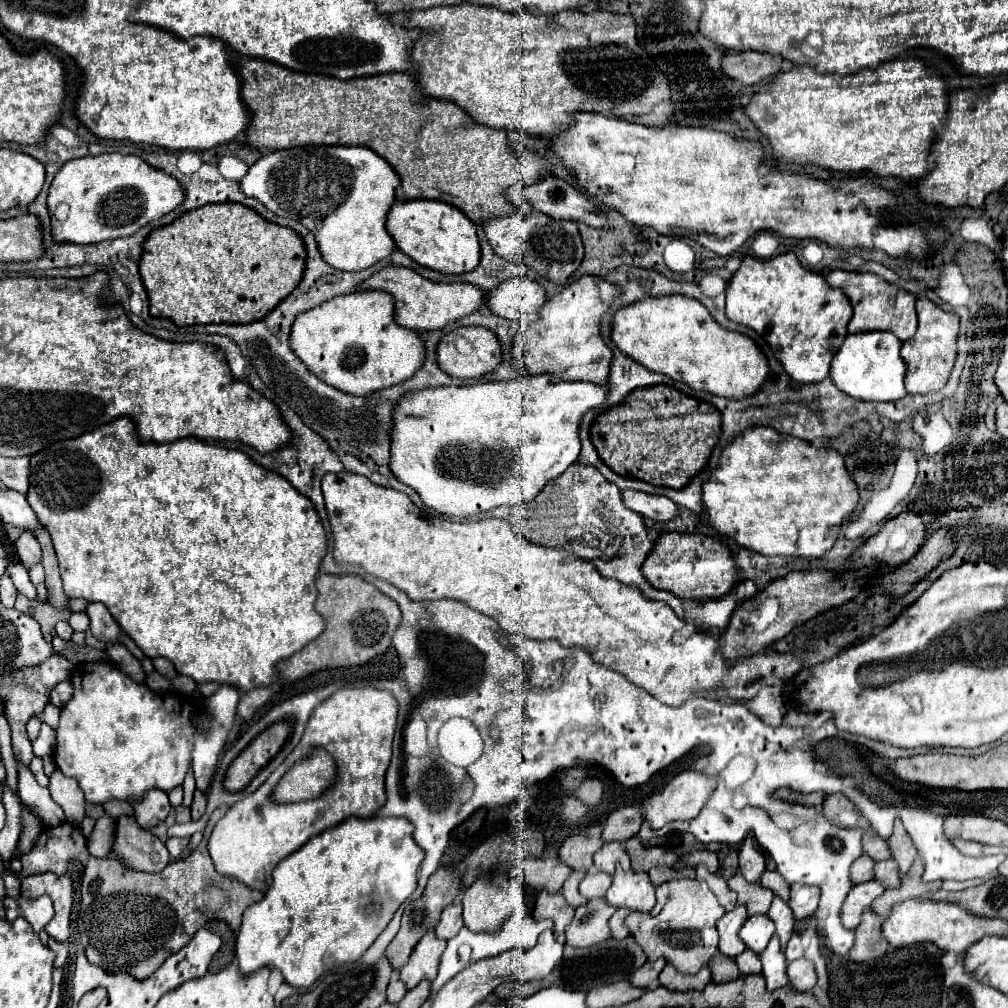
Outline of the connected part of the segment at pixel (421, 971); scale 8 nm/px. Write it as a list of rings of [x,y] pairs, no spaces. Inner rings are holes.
[[[426,933],[418,945],[414,947],[410,961],[402,967],[400,979],[406,983],[408,989],[414,989],[422,979],[428,979],[430,983],[436,979],[440,955],[444,953],[446,941],[436,939],[434,933]]]

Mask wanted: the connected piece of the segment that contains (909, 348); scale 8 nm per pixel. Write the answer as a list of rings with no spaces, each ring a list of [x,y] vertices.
[[[918,297],[916,311],[918,311],[918,331],[912,339],[904,341],[902,347],[902,359],[908,365],[906,391],[912,395],[940,391],[948,383],[948,377],[958,357],[958,327],[960,327],[960,317],[956,313],[940,309],[926,297]]]

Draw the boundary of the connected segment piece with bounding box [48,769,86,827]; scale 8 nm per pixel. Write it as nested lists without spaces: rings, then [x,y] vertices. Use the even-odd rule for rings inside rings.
[[[56,769],[49,778],[48,788],[54,801],[64,809],[68,821],[78,827],[86,817],[86,801],[76,779],[68,779]]]

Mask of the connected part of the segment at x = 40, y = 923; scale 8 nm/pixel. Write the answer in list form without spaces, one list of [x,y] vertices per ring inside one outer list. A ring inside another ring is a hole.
[[[42,895],[38,899],[4,899],[4,907],[6,919],[10,922],[14,921],[17,917],[22,915],[34,929],[34,933],[40,933],[54,915],[54,907],[48,895]]]

